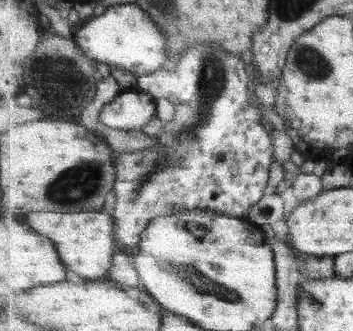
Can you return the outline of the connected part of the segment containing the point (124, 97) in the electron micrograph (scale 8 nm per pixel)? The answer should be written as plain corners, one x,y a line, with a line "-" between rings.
136,87
123,91
121,90
113,101
109,102
102,108
100,118
104,124
107,124
113,129
139,131
140,129
143,129
145,125
149,125
151,119
156,115
157,103
155,102
155,98
151,94
143,92

